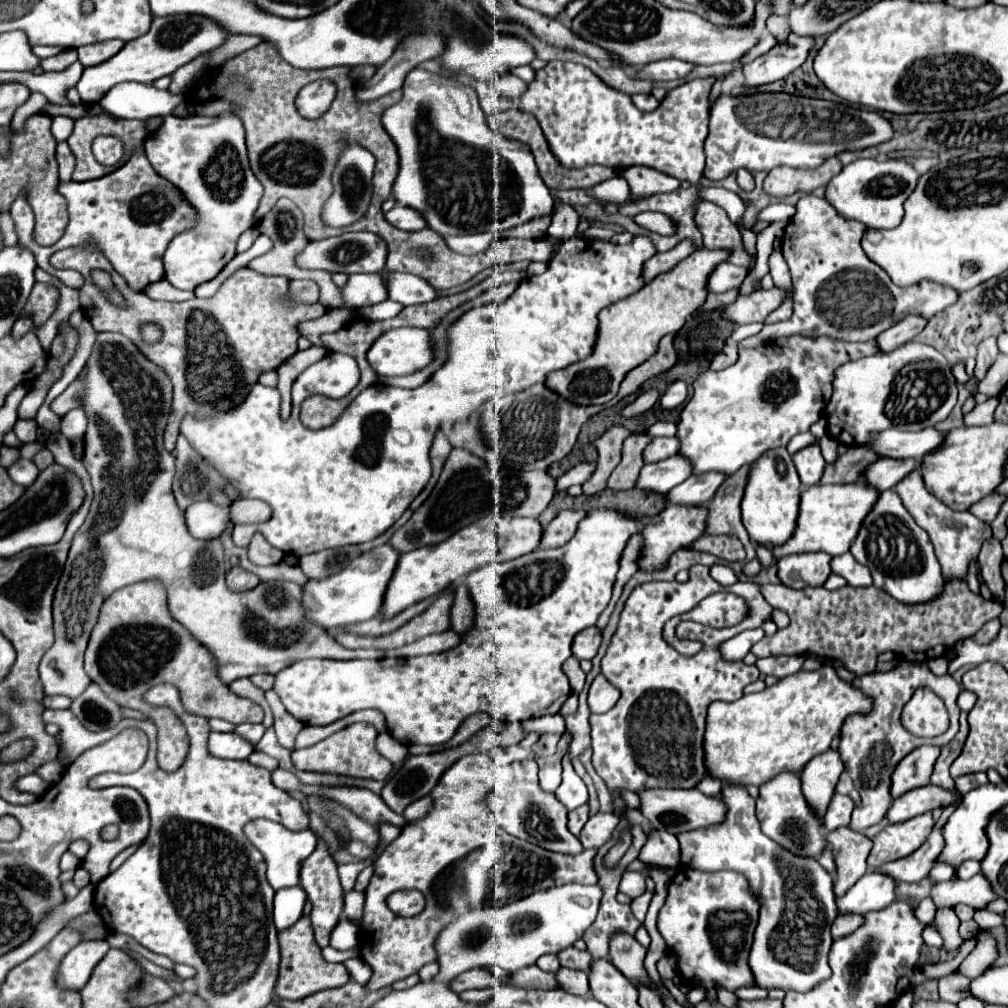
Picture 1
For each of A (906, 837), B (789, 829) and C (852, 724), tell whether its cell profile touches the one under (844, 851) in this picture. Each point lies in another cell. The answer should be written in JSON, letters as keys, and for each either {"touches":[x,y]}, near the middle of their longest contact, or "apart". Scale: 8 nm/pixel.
{"A":{"touches":[868,856]},"B":{"touches":[826,839]},"C":{"touches":[854,829]}}

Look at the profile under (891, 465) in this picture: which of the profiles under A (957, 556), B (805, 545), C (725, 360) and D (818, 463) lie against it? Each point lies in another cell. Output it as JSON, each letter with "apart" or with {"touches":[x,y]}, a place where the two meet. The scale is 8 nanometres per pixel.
{"A":{"touches":[904,477]},"B":{"touches":[869,486]},"C":"apart","D":"apart"}

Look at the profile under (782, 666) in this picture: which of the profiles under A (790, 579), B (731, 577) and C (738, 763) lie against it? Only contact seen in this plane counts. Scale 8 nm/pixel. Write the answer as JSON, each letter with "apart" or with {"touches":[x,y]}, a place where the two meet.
{"A":"apart","B":"apart","C":{"touches":[789,674]}}

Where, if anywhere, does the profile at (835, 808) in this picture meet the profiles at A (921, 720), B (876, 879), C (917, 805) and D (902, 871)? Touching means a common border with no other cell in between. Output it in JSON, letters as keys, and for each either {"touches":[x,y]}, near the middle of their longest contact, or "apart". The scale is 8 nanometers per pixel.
{"A":"apart","B":"apart","C":"apart","D":"apart"}

